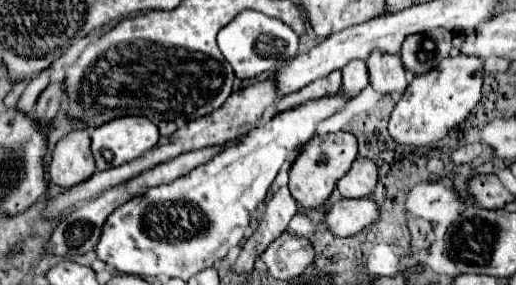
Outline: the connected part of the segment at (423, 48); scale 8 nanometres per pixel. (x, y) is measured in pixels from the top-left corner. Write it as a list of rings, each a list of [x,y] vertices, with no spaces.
[[[435,28],[431,32],[421,34],[409,34],[401,48],[403,64],[413,74],[423,74],[427,70],[433,70],[439,60],[449,56],[451,52],[451,30]]]

